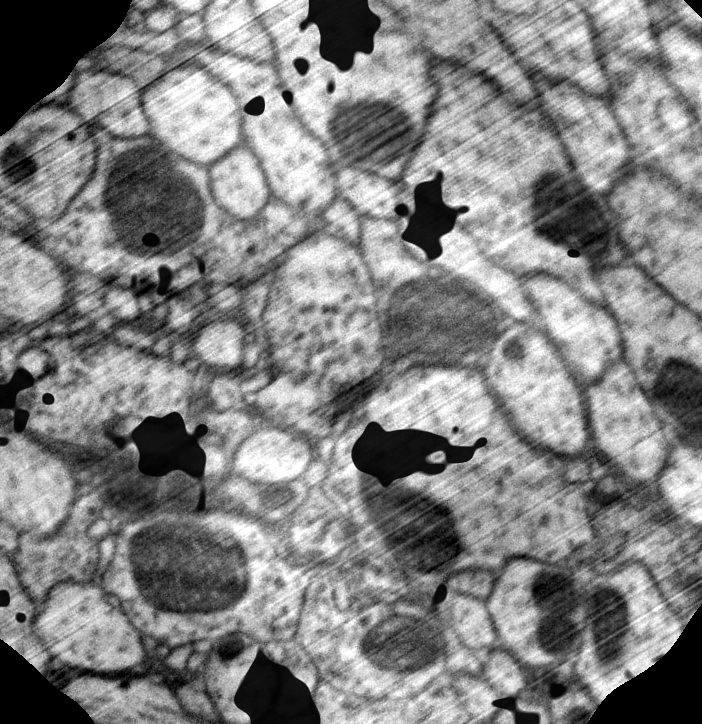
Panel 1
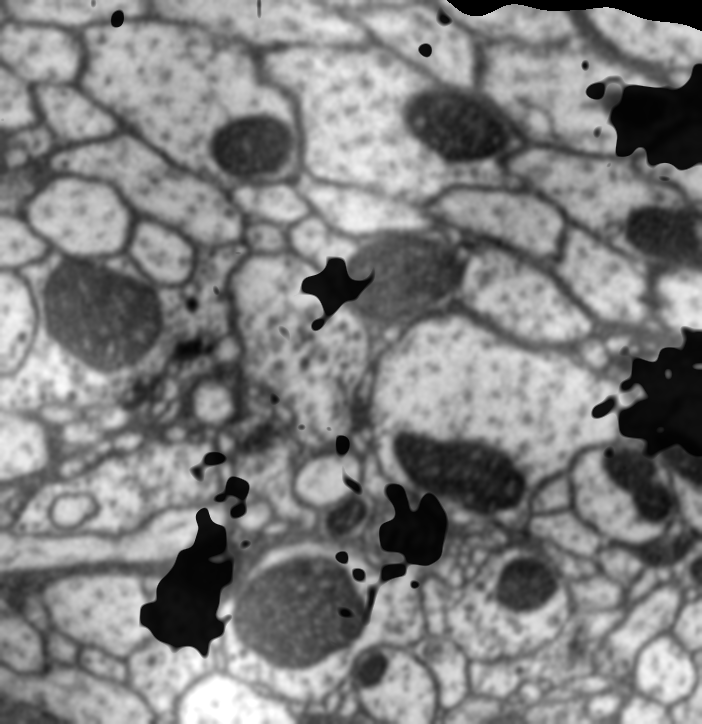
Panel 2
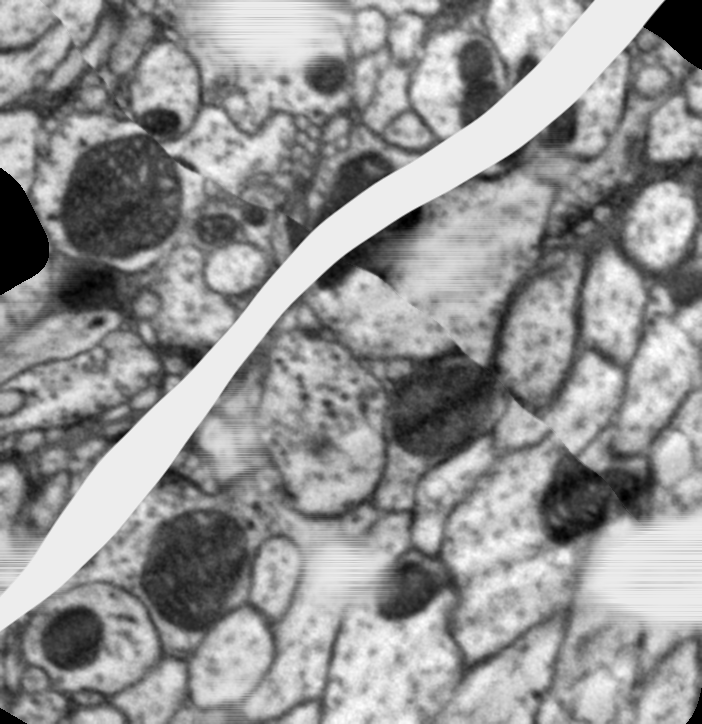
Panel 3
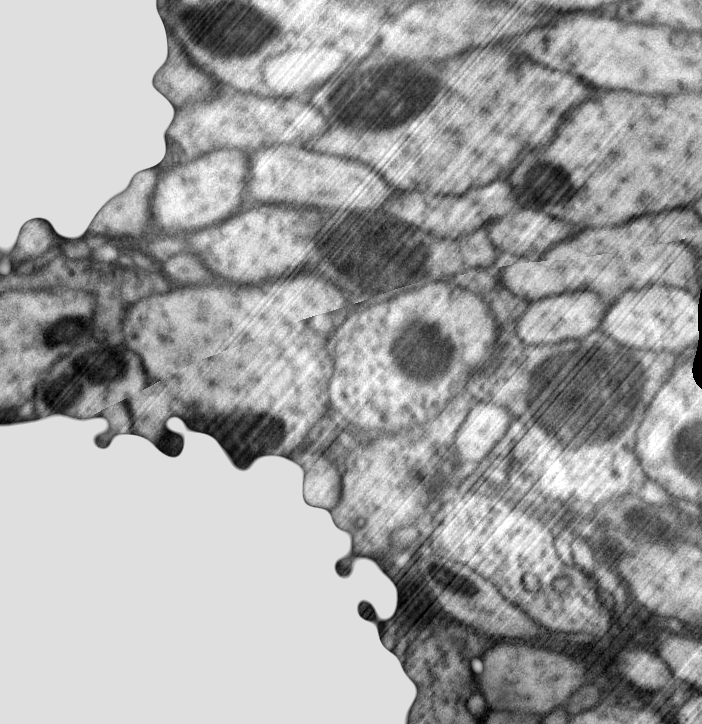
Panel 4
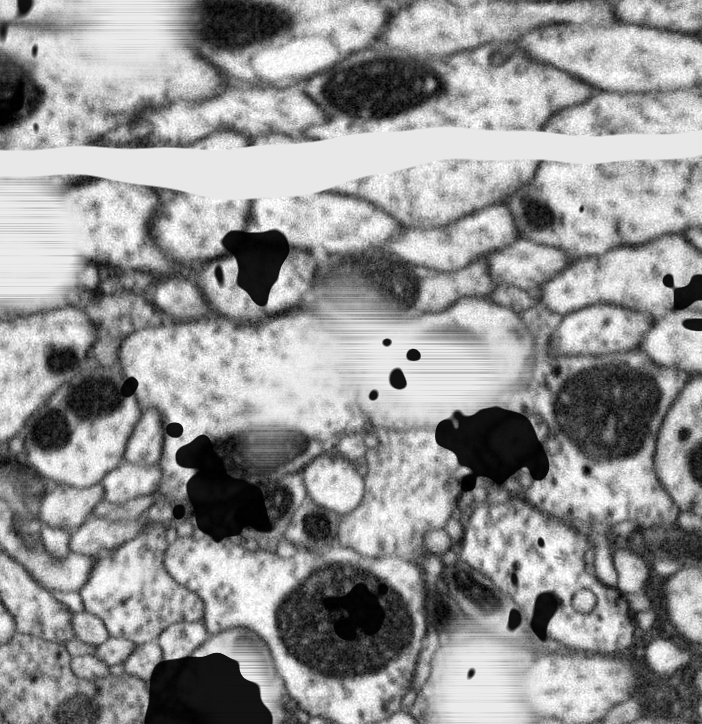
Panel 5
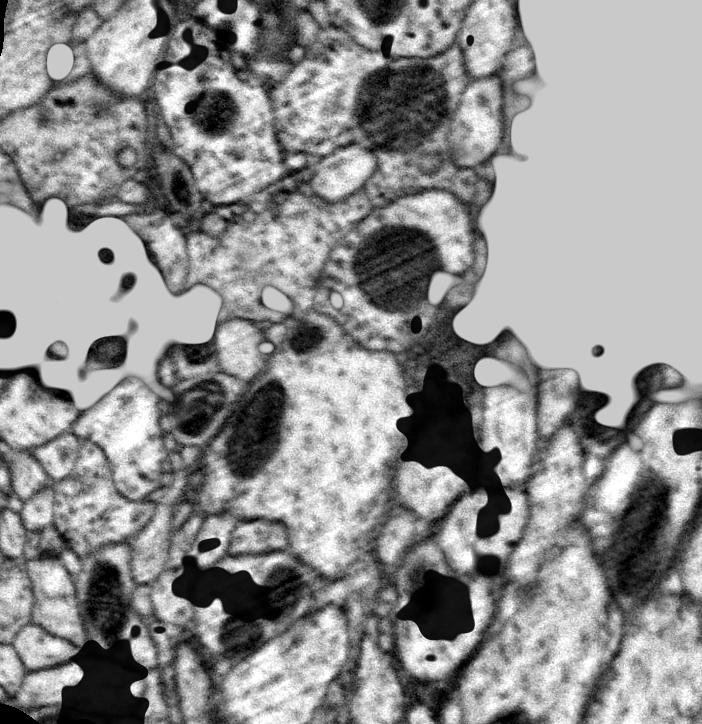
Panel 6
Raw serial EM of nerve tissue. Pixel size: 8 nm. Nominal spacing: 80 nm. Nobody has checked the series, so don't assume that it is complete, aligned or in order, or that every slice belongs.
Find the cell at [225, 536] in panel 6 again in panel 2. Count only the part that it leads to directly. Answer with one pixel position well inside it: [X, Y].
[562, 528]

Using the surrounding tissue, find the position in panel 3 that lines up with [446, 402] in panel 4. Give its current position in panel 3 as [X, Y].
[260, 445]

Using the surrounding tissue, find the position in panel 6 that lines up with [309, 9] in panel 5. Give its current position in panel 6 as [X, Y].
[666, 491]

